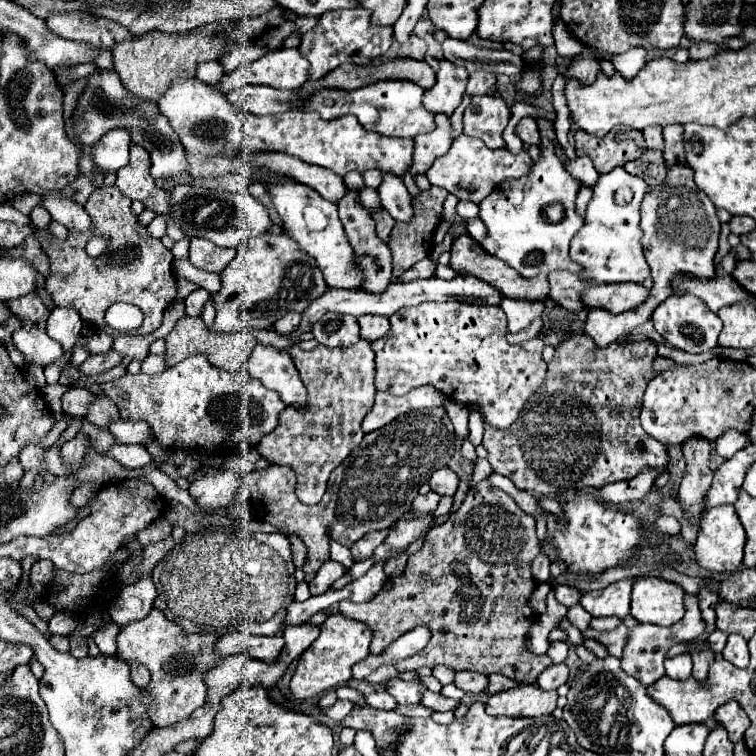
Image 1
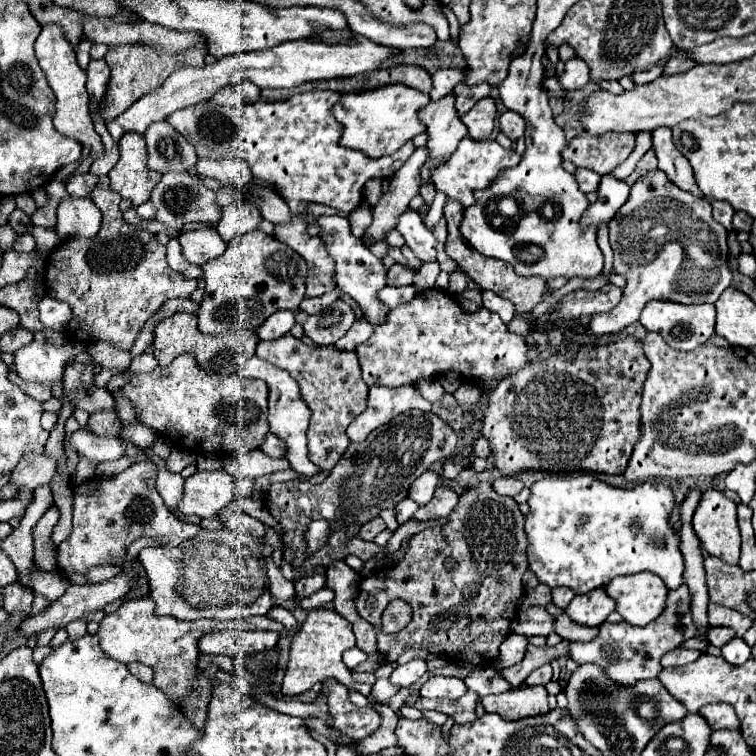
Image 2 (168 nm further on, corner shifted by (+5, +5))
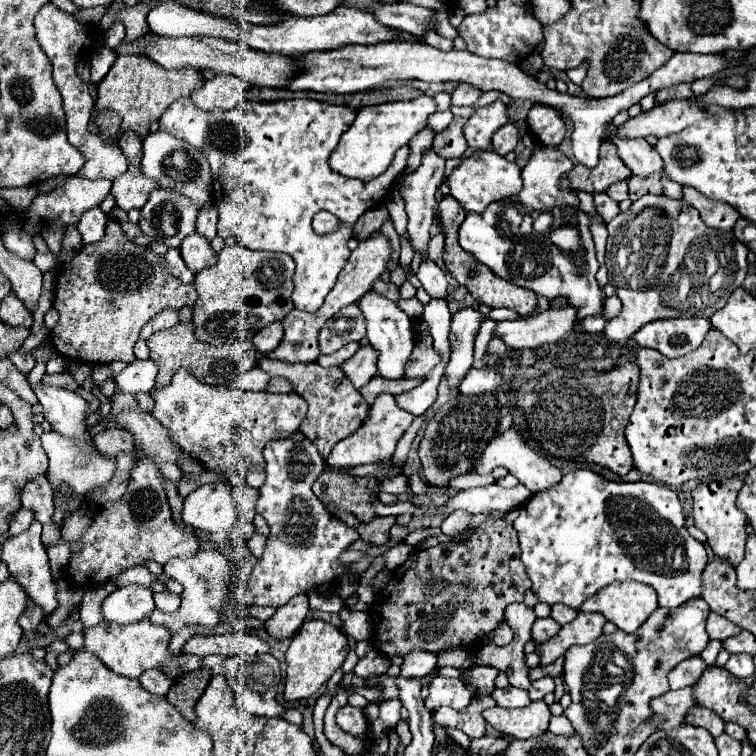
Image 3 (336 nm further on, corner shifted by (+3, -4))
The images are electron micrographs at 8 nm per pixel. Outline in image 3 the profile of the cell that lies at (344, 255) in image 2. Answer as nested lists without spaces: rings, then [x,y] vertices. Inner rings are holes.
[[[367,292],[361,302],[361,312],[367,322],[367,340],[377,350],[377,372],[389,380],[403,380],[405,364],[413,352],[413,334],[411,334],[411,318],[391,300],[377,292]]]

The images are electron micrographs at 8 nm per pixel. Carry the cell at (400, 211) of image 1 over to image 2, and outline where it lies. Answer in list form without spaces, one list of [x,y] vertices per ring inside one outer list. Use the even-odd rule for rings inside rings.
[[[407,207],[401,213],[401,217],[397,219],[397,227],[395,229],[405,237],[405,245],[409,245],[413,249],[413,253],[421,261],[435,259],[435,237],[423,225],[423,221],[421,221],[421,217],[419,217],[417,211],[413,211],[411,207]]]

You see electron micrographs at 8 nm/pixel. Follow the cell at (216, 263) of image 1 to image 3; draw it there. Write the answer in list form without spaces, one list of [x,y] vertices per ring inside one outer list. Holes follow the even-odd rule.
[[[191,234],[181,242],[181,256],[191,272],[199,272],[201,268],[209,268],[217,260],[217,252],[209,246],[209,240],[201,234]]]

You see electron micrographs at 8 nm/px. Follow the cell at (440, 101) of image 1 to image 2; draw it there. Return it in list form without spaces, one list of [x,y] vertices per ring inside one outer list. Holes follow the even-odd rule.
[[[453,93],[437,101],[429,101],[429,105],[421,107],[419,119],[427,125],[429,133],[427,147],[431,151],[431,159],[421,169],[421,181],[429,183],[431,169],[439,165],[441,159],[445,161],[457,149],[459,141],[467,135],[467,127],[463,125],[463,121],[457,115],[457,109],[453,107]]]

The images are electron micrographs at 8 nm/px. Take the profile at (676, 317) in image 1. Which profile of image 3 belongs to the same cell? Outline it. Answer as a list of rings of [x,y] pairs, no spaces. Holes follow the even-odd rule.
[[[669,318],[653,320],[635,332],[635,342],[653,348],[667,358],[681,358],[701,346],[711,322],[707,318]]]

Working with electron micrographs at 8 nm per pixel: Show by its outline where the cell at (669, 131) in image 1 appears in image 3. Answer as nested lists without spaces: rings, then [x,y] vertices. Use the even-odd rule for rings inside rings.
[[[683,188],[685,202],[699,210],[703,222],[711,228],[719,230],[733,230],[735,222],[739,220],[739,212],[731,208],[729,204],[719,204],[715,200],[707,200],[701,192],[695,192],[695,188]]]

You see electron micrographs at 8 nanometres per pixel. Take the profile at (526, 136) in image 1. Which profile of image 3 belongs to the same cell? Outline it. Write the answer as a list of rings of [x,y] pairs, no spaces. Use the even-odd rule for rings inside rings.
[[[509,122],[509,124],[501,126],[501,128],[493,134],[493,146],[491,146],[491,150],[497,152],[497,154],[501,154],[501,156],[505,156],[505,154],[509,154],[509,152],[515,150],[517,140],[519,140],[519,132],[517,132],[517,128]]]

